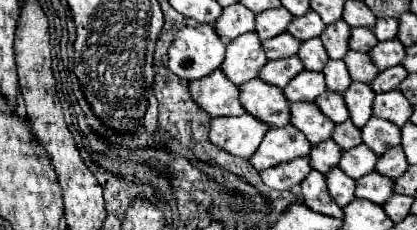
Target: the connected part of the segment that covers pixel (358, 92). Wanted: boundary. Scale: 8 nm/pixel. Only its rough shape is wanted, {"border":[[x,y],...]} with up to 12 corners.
{"border":[[352,82],[344,102],[354,126],[372,116],[374,96],[368,84]]}

